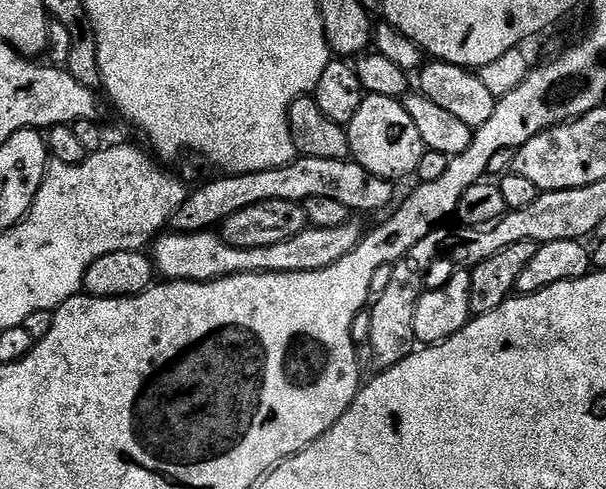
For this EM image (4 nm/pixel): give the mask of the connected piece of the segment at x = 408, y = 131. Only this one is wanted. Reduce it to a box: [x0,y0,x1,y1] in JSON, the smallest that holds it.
[345,94,425,180]

